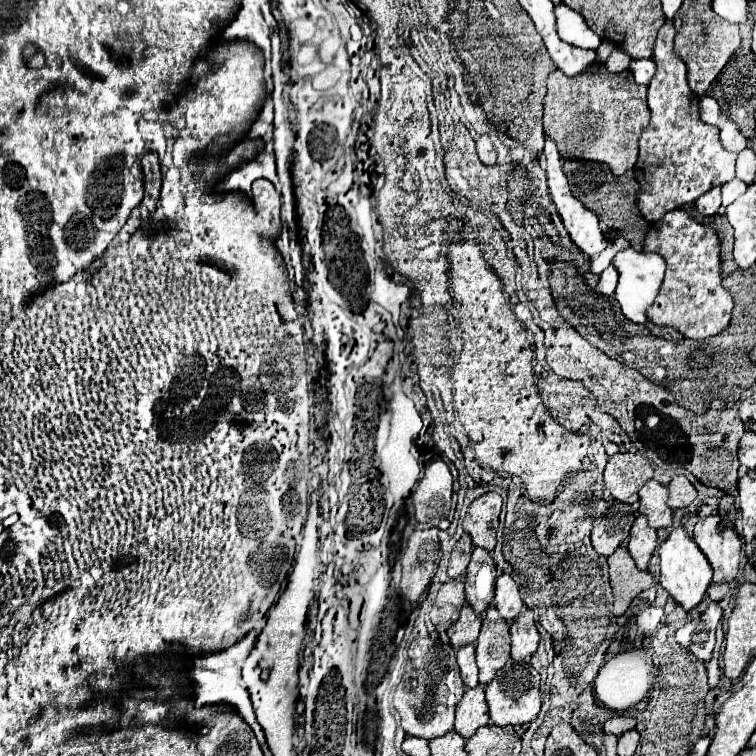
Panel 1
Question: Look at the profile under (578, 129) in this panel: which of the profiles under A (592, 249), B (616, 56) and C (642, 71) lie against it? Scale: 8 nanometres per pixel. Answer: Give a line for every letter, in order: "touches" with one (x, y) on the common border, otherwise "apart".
A: touches (556, 147)
B: touches (612, 71)
C: touches (635, 80)

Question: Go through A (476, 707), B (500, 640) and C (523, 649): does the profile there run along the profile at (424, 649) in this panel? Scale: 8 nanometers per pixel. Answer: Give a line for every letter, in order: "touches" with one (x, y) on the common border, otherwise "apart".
A: touches (454, 714)
B: apart
C: apart

